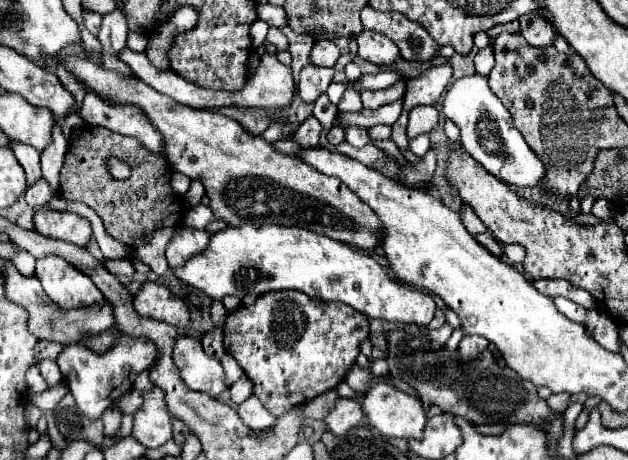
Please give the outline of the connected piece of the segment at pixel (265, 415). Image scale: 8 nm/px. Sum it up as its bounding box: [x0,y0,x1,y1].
[237,395,277,431]

